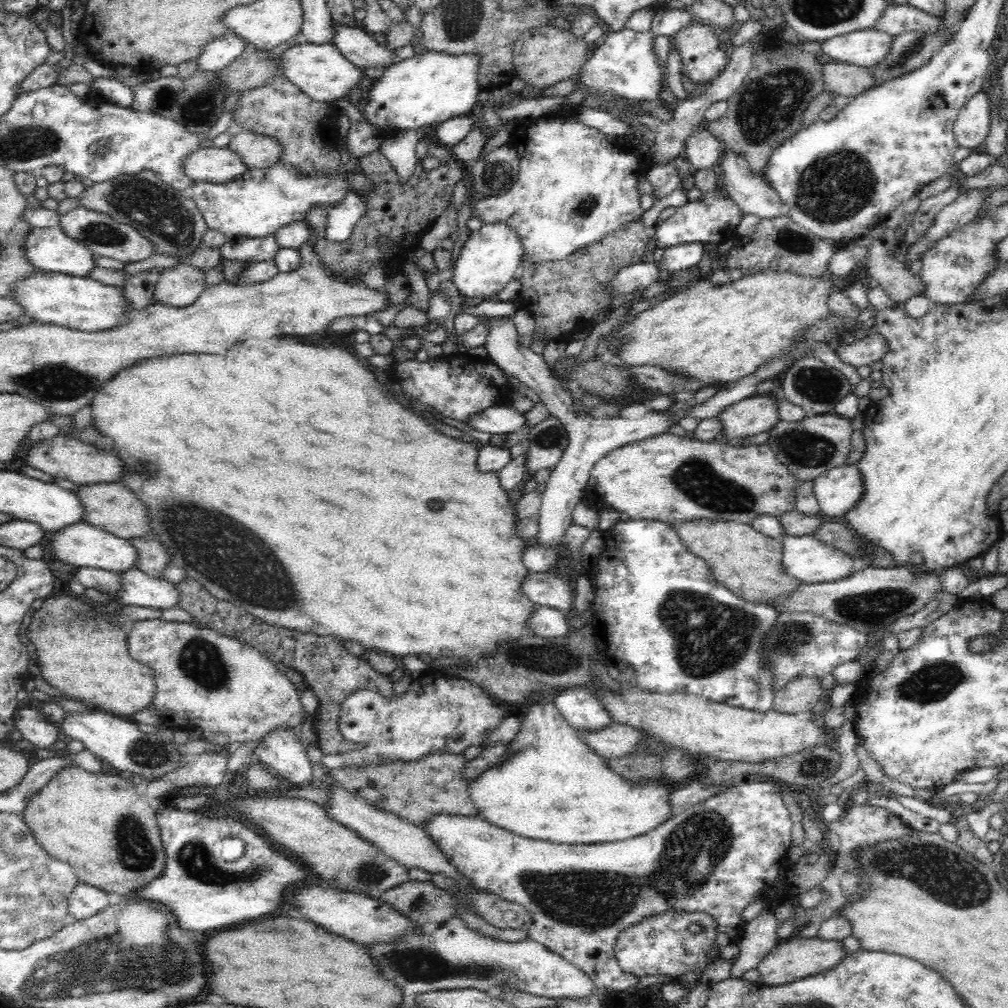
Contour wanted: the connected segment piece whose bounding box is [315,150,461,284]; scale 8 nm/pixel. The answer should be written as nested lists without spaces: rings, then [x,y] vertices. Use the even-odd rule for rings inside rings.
[[[377,150],[354,162],[358,171],[370,180],[372,187],[362,195],[364,214],[358,219],[348,240],[336,242],[324,236],[318,237],[315,243],[318,256],[333,277],[357,284],[374,264],[384,269],[385,279],[402,273],[400,266],[410,259],[409,254],[418,247],[420,236],[434,224],[443,208],[451,202],[453,186],[461,178],[461,169],[454,158],[442,163],[438,169],[431,170],[424,169],[422,161],[418,159],[414,176],[406,183],[399,182],[389,160]],[[381,236],[389,243],[378,247],[376,242]]]

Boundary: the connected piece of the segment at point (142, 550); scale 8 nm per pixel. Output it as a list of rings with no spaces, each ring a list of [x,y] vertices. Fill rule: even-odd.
[[[148,536],[129,538],[127,541],[132,543],[136,550],[136,560],[131,568],[141,570],[151,577],[159,578],[160,572],[169,564],[169,558],[166,556],[162,544],[158,544],[157,540],[156,542],[150,540]]]

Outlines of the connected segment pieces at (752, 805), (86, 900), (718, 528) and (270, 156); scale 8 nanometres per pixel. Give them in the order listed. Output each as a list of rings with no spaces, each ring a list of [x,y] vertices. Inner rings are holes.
[[[743,779],[737,785],[726,787],[716,794],[710,795],[707,799],[693,804],[685,811],[679,812],[672,818],[668,818],[666,822],[658,825],[656,829],[650,830],[649,833],[642,834],[638,838],[628,838],[628,840],[620,842],[614,841],[600,844],[562,844],[524,838],[522,835],[492,826],[477,815],[464,816],[434,813],[420,827],[425,831],[425,834],[429,835],[429,840],[436,843],[437,849],[441,850],[441,853],[445,854],[445,857],[449,859],[450,865],[454,867],[454,871],[458,871],[458,875],[462,875],[464,879],[470,880],[470,883],[474,884],[474,887],[486,890],[486,893],[496,895],[500,899],[504,899],[510,903],[517,903],[528,912],[532,920],[532,928],[525,931],[529,938],[540,942],[547,949],[554,951],[566,959],[566,962],[573,964],[584,974],[588,974],[589,980],[593,981],[594,988],[598,990],[604,988],[606,991],[626,991],[635,987],[640,977],[622,972],[614,956],[612,944],[616,944],[618,932],[622,932],[624,928],[628,928],[629,924],[638,922],[644,916],[652,916],[665,910],[708,912],[708,914],[718,920],[719,934],[714,947],[720,951],[723,946],[737,944],[738,940],[740,940],[741,930],[744,925],[742,912],[752,903],[754,894],[762,894],[768,900],[774,890],[778,890],[778,888],[784,890],[784,880],[782,880],[784,866],[782,866],[782,860],[784,860],[784,850],[786,850],[786,846],[790,842],[791,823],[782,793],[782,790],[774,782],[757,782]]]
[[[76,884],[70,892],[67,910],[70,920],[81,921],[94,916],[108,906],[107,894],[99,888]]]
[[[708,517],[701,521],[670,524],[677,537],[689,551],[701,558],[709,566],[713,579],[725,586],[732,594],[750,602],[781,600],[792,593],[800,582],[785,574],[781,566],[780,540],[758,533],[747,524],[733,521],[710,521]]]
[[[244,131],[231,136],[225,147],[235,152],[248,169],[268,168],[281,154],[281,143],[276,138]]]

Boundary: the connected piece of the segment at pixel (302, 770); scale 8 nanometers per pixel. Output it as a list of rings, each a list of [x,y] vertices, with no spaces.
[[[282,727],[274,728],[261,738],[254,741],[251,745],[253,754],[264,764],[274,768],[279,776],[284,776],[286,780],[294,782],[298,787],[310,785],[312,780],[310,760],[306,755],[306,749],[302,741],[298,739],[298,728]]]

